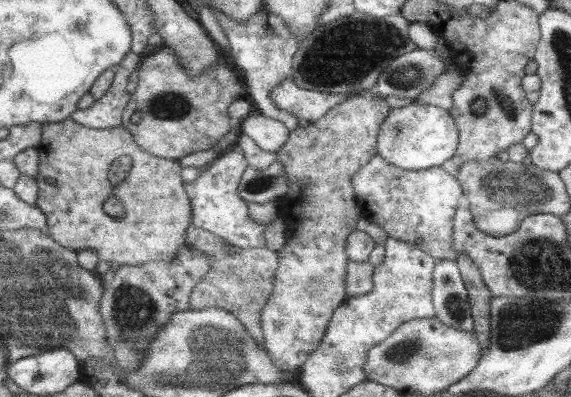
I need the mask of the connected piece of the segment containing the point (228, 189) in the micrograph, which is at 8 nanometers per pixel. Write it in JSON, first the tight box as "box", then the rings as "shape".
{"box":[184,144,268,249],"shape":[[[235,144],[205,166],[194,182],[186,182],[184,189],[191,202],[192,222],[198,228],[221,236],[230,246],[242,249],[265,248],[268,224],[255,221],[249,213],[247,202],[238,195],[238,184],[248,165],[242,150]]]}

